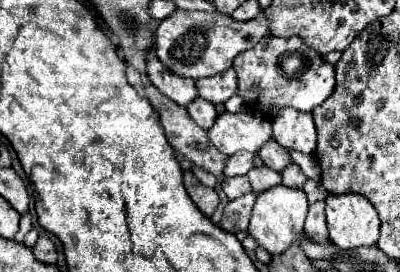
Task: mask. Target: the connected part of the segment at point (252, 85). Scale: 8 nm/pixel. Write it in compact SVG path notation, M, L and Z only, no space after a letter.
M275 36L263 38L251 50L245 50L243 54L239 54L239 58L235 58L235 62L233 62L233 68L239 76L237 94L247 102L247 106L251 110L257 110L265 116L275 116L275 112L279 112L283 108L313 112L313 108L323 104L333 94L333 88L335 88L335 68L331 64L327 64L319 54L315 54L315 50L309 50L297 36L293 36L293 38L275 38Z

